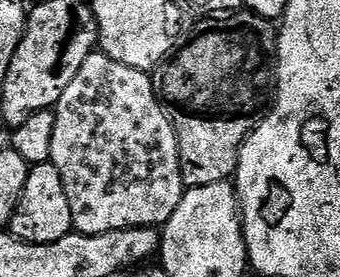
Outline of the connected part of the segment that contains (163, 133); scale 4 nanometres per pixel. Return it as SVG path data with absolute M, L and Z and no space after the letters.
M96 51L89 55L89 59L85 59L85 63L81 63L81 71L77 71L73 83L69 83L69 87L65 87L65 95L61 95L61 99L55 104L53 151L51 152L50 164L55 165L57 171L61 171L61 183L65 183L65 199L69 199L69 211L71 212L71 224L74 232L85 235L101 235L118 229L162 227L167 224L167 220L173 215L173 211L177 211L177 207L181 203L185 186L177 135L160 94L157 92L156 82L155 85L151 82L151 76L150 72L125 67L125 63L117 63L113 59L109 59L106 53Z

